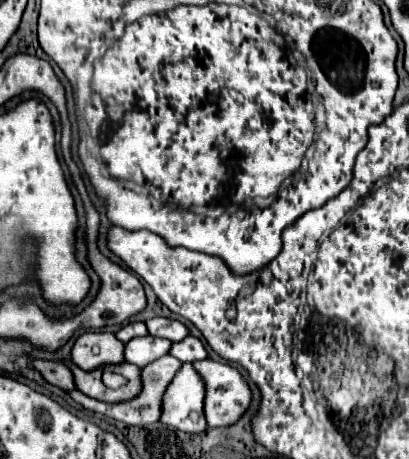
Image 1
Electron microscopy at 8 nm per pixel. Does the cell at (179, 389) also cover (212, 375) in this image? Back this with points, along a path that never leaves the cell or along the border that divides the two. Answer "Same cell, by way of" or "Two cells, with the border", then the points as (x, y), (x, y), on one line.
Two cells, with the border (193, 363), (193, 367), (196, 369), (196, 372), (202, 377), (202, 380), (204, 381), (205, 398), (203, 401), (203, 411), (207, 422), (207, 427)

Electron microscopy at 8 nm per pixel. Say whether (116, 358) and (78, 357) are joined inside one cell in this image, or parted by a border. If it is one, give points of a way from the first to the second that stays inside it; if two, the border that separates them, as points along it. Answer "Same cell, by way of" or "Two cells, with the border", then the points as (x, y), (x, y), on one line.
Same cell, by way of (97, 360)

